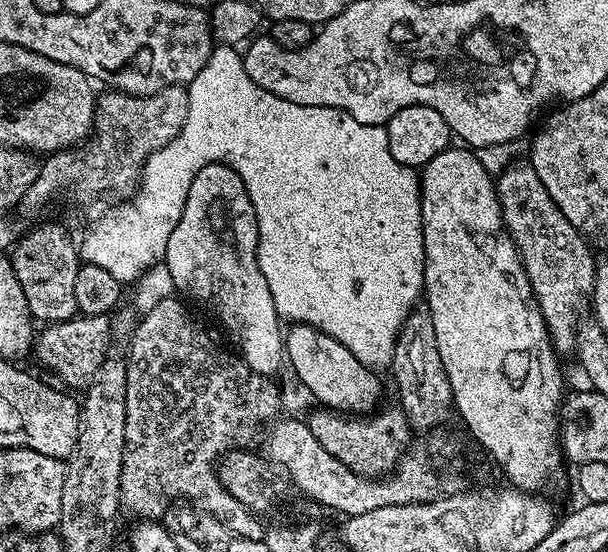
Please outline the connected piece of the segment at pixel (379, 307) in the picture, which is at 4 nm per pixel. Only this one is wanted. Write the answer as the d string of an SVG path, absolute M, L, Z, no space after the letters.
M216 44L211 50L211 57L197 71L195 76L199 85L203 85L203 101L199 105L189 105L189 115L185 119L185 127L178 136L165 146L163 150L163 165L195 165L191 169L193 176L206 165L228 165L237 175L241 175L241 183L245 183L245 191L249 191L249 199L253 203L253 211L257 211L257 263L261 267L261 275L265 275L265 283L269 283L269 291L273 294L273 307L277 307L280 318L284 322L296 325L311 325L325 335L337 339L361 363L370 369L383 371L390 366L393 359L395 344L399 332L411 310L416 308L418 299L424 292L423 272L425 271L425 247L423 246L423 194L421 192L421 177L410 165L397 163L389 151L389 135L381 125L366 125L357 123L353 115L344 113L333 107L305 107L297 103L289 103L253 83L245 71L243 53L238 48Z

